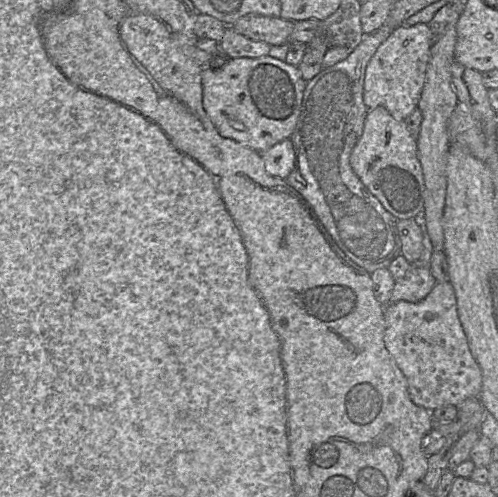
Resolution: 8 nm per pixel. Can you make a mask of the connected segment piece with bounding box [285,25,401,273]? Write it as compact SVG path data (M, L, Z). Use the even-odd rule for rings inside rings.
M382 25L374 32L366 34L347 58L333 66L323 68L306 82L300 115L289 137L294 150L294 167L285 181L302 196L345 255L369 273L380 268L388 268L390 263L401 255L401 240L397 219L367 190L352 170L349 161L351 152L362 134L368 110L363 102L366 66L380 44L394 29Z

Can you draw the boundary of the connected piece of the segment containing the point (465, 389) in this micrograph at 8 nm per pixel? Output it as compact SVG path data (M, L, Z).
M437 281L420 302L399 301L384 307L384 343L406 377L410 398L416 405L432 412L447 405L457 407L464 400L479 396L482 372L470 352L449 281Z

